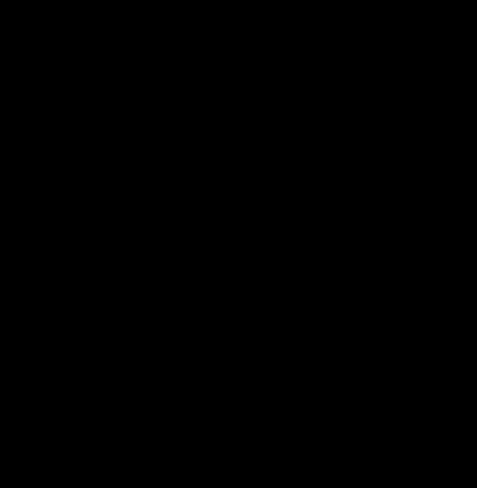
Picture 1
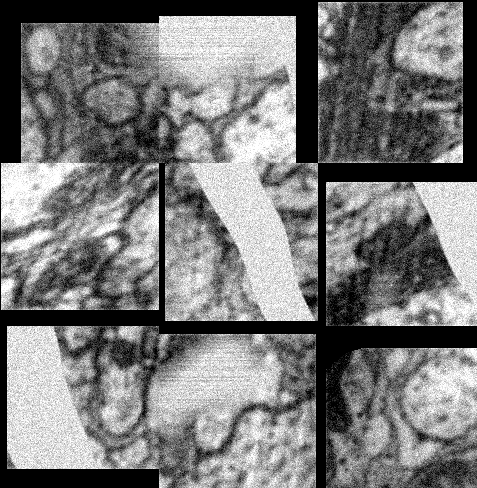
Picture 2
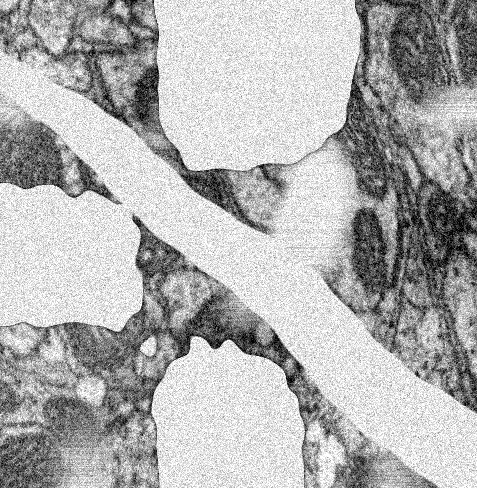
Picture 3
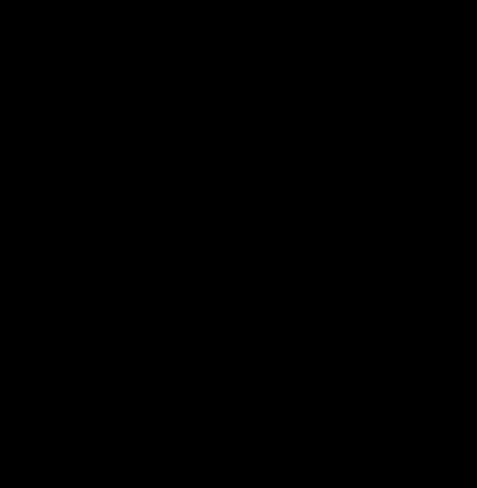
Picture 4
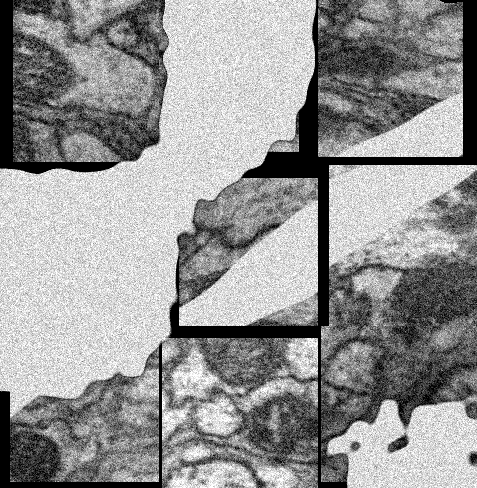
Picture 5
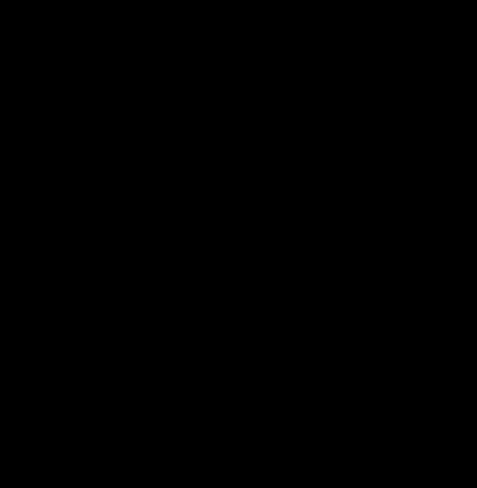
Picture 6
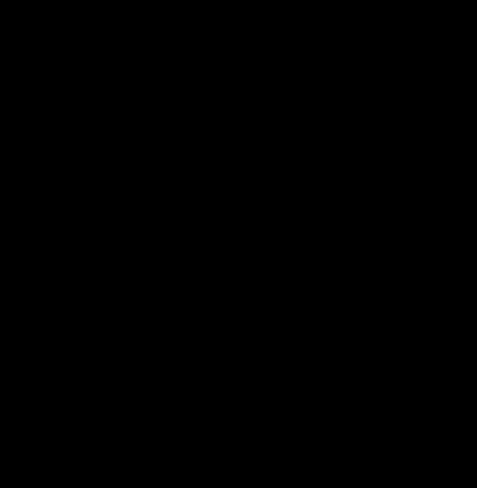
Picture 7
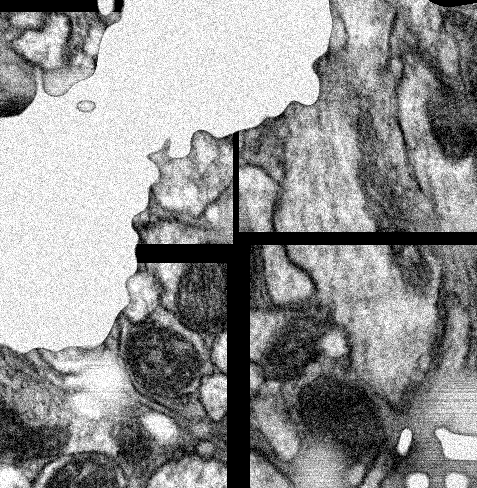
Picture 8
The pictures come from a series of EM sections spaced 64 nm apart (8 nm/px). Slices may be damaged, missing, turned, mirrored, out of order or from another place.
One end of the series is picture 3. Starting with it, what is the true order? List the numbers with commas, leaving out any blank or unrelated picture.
3, 8, 2, 5

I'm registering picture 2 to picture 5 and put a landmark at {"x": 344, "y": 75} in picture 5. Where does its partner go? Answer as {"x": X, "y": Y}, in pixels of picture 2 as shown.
{"x": 48, "y": 261}

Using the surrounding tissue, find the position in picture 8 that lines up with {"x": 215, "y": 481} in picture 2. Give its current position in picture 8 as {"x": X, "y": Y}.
{"x": 343, "y": 291}

